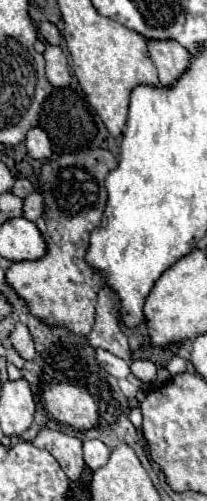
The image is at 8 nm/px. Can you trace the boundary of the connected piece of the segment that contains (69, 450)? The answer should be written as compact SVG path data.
M42 429L38 437L32 441L32 445L50 451L60 463L62 471L72 481L80 479L84 471L84 459L82 459L82 441L78 437L72 437L54 429Z

